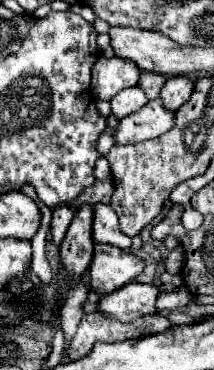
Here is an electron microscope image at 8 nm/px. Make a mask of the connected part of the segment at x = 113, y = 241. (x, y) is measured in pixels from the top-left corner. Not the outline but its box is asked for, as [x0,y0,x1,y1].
[92,203,132,249]

